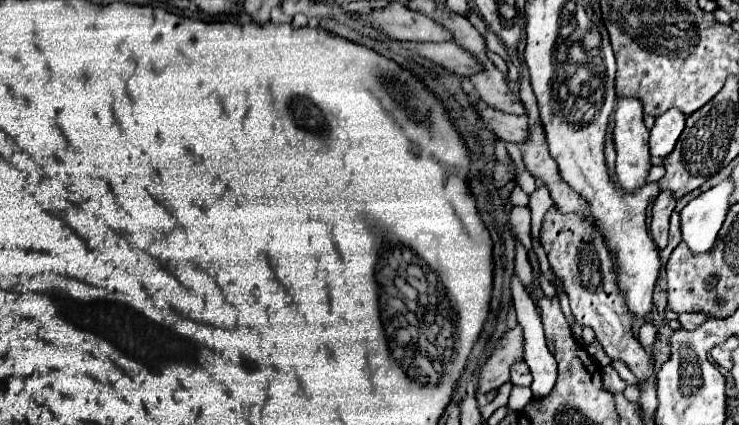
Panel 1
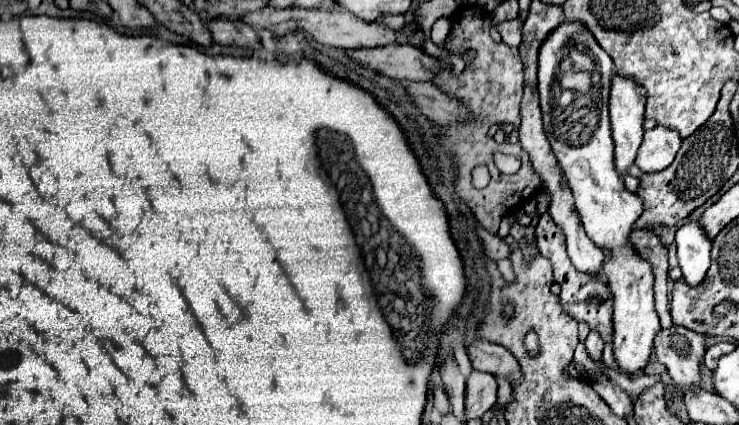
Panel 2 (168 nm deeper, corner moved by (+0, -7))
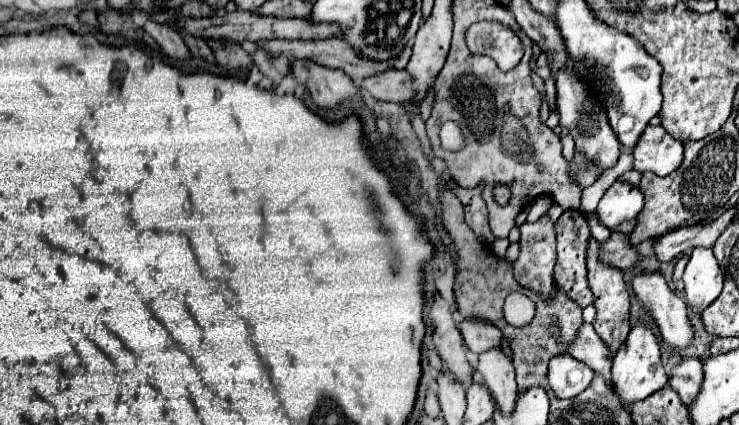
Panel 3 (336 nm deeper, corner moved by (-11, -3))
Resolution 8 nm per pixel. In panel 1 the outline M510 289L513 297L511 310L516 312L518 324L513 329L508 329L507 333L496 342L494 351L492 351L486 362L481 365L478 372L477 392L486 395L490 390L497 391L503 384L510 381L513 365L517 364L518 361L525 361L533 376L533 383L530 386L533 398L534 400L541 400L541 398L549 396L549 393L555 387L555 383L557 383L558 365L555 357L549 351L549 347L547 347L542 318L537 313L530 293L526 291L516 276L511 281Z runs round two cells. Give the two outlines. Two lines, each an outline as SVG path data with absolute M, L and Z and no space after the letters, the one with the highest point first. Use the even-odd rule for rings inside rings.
M516 276L511 281L510 289L513 297L511 310L516 312L517 322L519 325L522 325L525 337L524 361L528 364L533 376L533 383L531 383L530 388L534 400L541 400L541 398L549 396L549 393L551 393L551 390L555 387L555 383L557 383L558 365L555 361L555 357L553 357L553 354L549 351L549 347L547 347L542 318L537 313L530 293L526 291L525 287Z
M518 323L496 342L494 351L481 365L477 392L486 395L490 390L497 391L509 382L513 365L518 361L524 361L524 347L525 337L522 325Z

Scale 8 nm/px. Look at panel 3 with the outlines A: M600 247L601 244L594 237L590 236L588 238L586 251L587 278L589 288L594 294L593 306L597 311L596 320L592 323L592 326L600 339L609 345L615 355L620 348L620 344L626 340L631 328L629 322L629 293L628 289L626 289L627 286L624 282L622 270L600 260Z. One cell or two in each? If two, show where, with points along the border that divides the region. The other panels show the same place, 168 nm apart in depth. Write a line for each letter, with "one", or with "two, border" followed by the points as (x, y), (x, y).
A: one

